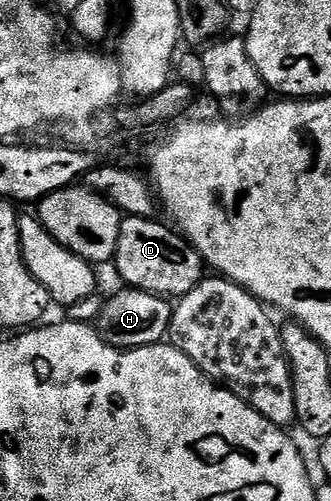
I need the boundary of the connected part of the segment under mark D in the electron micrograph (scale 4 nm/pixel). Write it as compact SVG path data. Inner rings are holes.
M128 215L123 218L120 237L116 245L113 266L118 266L118 275L123 279L127 288L135 291L147 291L153 295L164 295L167 297L181 297L192 293L196 285L204 277L204 264L202 254L190 244L173 226L165 227L162 223L157 223L157 218L136 217Z

